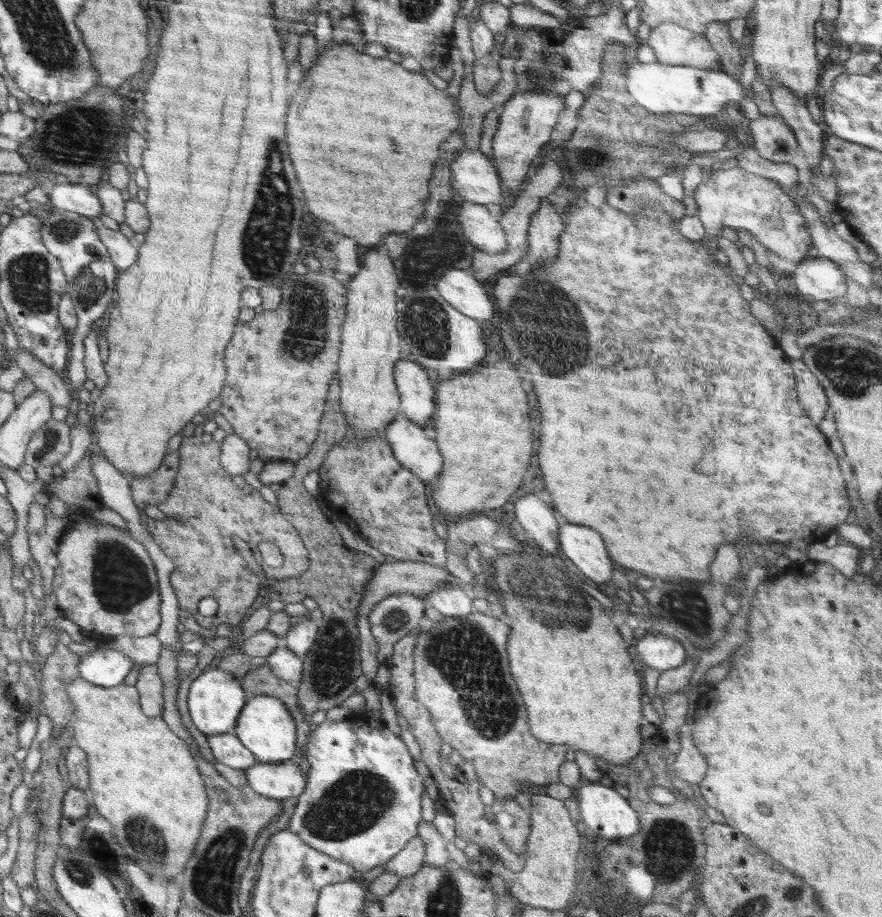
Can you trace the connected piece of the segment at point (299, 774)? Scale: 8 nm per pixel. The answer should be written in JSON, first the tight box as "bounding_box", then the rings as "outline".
{"bounding_box":[245,762,307,800],"outline":[[[294,762],[260,763],[245,769],[247,786],[259,795],[275,800],[302,794],[307,783],[305,772]]]}

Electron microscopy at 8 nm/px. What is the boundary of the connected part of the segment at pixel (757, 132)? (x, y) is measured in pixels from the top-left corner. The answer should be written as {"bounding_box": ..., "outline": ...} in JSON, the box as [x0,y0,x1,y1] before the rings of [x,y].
{"bounding_box":[750,115,799,163],"outline":[[[761,115],[751,120],[750,131],[756,152],[775,163],[785,162],[799,146],[792,128],[776,117]]]}

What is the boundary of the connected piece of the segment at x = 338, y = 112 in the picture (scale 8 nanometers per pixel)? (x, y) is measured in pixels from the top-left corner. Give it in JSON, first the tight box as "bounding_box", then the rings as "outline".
{"bounding_box":[286,56,461,247],"outline":[[[318,56],[314,64],[310,66],[308,74],[304,74],[304,82],[300,84],[300,90],[294,94],[288,116],[286,116],[286,142],[292,166],[298,176],[298,184],[306,196],[306,204],[312,216],[326,220],[336,226],[336,230],[344,236],[356,238],[358,244],[363,247],[373,247],[388,232],[406,232],[410,230],[424,214],[426,208],[426,196],[428,196],[428,178],[432,176],[432,164],[438,158],[438,146],[448,136],[461,129],[461,113],[458,105],[454,105],[448,93],[434,87],[428,81],[424,71],[408,71],[401,64],[396,64],[385,58],[373,58],[367,56]]]}

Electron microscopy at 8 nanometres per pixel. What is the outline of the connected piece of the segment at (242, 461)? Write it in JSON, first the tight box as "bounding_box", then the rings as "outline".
{"bounding_box":[219,434,251,476],"outline":[[[229,434],[220,444],[221,454],[219,460],[221,466],[231,476],[244,476],[250,472],[251,448],[236,434]]]}

